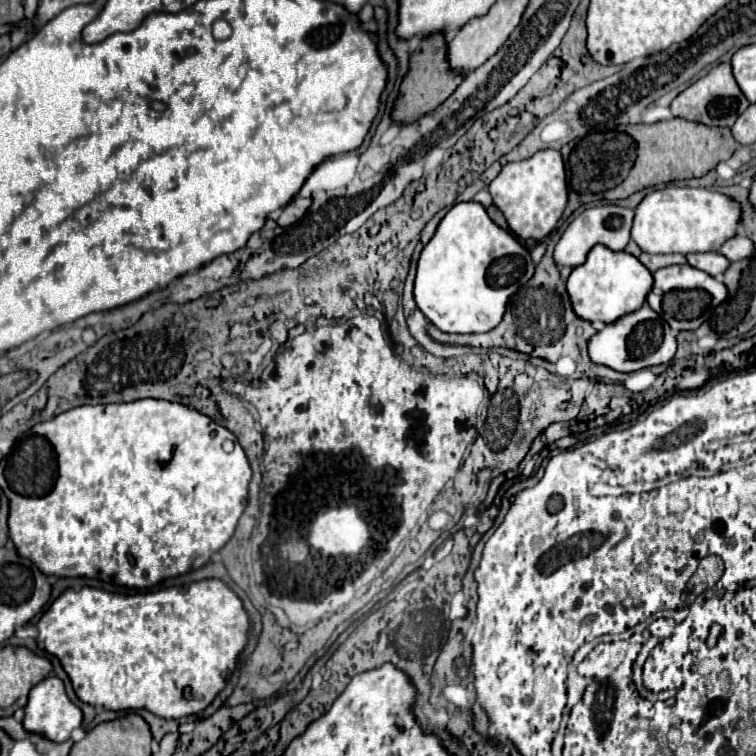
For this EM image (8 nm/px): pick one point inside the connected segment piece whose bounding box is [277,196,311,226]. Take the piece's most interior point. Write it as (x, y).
(296, 208)

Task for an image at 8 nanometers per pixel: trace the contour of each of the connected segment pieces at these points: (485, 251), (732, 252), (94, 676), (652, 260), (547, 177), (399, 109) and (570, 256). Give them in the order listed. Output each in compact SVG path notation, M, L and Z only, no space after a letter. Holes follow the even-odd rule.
M459 202L443 216L419 254L413 298L425 318L441 332L489 332L501 322L509 298L523 280L533 276L533 270L529 250L491 222L479 202Z
M737 230L737 234L729 240L725 240L717 252L723 254L727 260L735 262L741 258L749 258L749 254L753 254L753 242L749 242L749 238L743 234L743 230Z
M201 580L201 582L191 582L185 586L173 586L173 588L165 588L165 590L157 590L157 592L137 592L137 594L119 594L119 592L105 592L99 588L81 588L81 590L71 590L67 588L65 592L61 592L61 596L57 600L53 600L53 604L41 614L39 622L37 622L37 646L39 650L45 650L47 654L53 654L59 658L63 670L69 674L73 690L77 694L77 698L85 704L91 706L103 706L105 710L149 710L161 718L183 718L189 714L197 714L201 712L205 706L211 704L211 700L223 690L229 674L233 672L235 664L237 664L237 656L239 652L245 648L247 644L247 632L249 632L249 618L247 612L241 604L241 600L237 598L235 592L231 592L221 580ZM191 686L193 688L193 700L185 700L183 698L183 688Z
M641 254L639 260L649 272L655 272L655 270L659 270L663 266L671 266L671 264L685 264L683 254Z
M547 148L535 152L527 160L507 162L487 188L493 198L493 206L503 212L511 232L517 238L543 240L557 226L567 206L567 174L561 152Z
M433 34L429 38L425 38L409 56L409 72L405 74L405 78L401 80L399 86L399 98L395 100L393 112L391 112L391 120L395 124L413 124L417 122L421 116L429 114L431 110L435 110L441 102L445 102L455 88L461 84L461 76L457 72L453 72L447 64L445 58L445 36L443 34Z
M605 204L605 206L583 210L577 218L573 218L573 222L565 228L559 242L555 244L555 250L553 250L555 266L557 268L561 268L561 266L571 266L571 268L579 266L581 262L585 262L585 254L595 244L603 244L609 250L623 250L625 244L629 242L631 224L633 224L633 210L621 208L617 204Z

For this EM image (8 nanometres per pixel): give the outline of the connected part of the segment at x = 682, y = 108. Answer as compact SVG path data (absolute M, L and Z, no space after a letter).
M719 64L719 66L713 66L703 78L699 78L691 86L687 86L671 102L671 114L677 116L677 118L701 122L701 124L707 124L707 126L733 126L737 116L747 106L749 106L749 100L741 94L741 90L739 90L739 86L733 78L731 66L729 64Z

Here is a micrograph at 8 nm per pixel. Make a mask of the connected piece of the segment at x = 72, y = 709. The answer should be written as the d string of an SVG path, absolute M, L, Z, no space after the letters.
M49 676L41 680L31 692L29 700L25 704L25 716L23 716L23 728L33 734L41 734L51 742L65 742L69 740L69 734L79 728L83 722L81 710L67 698L65 686L57 676Z

